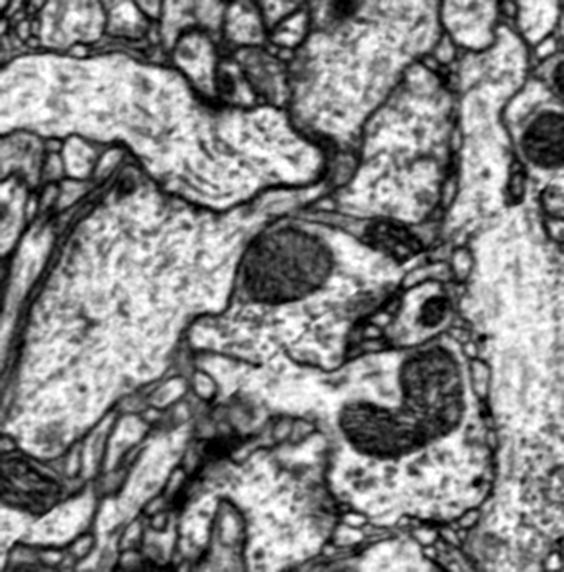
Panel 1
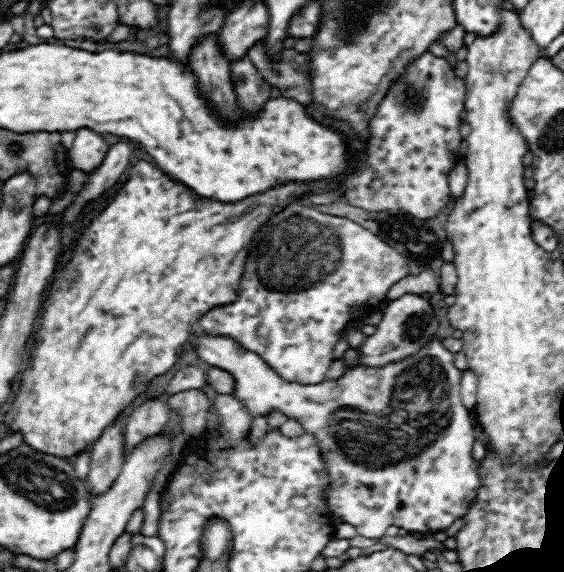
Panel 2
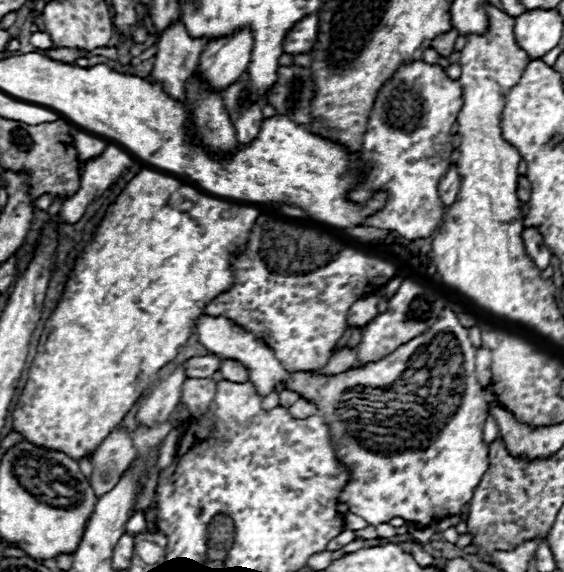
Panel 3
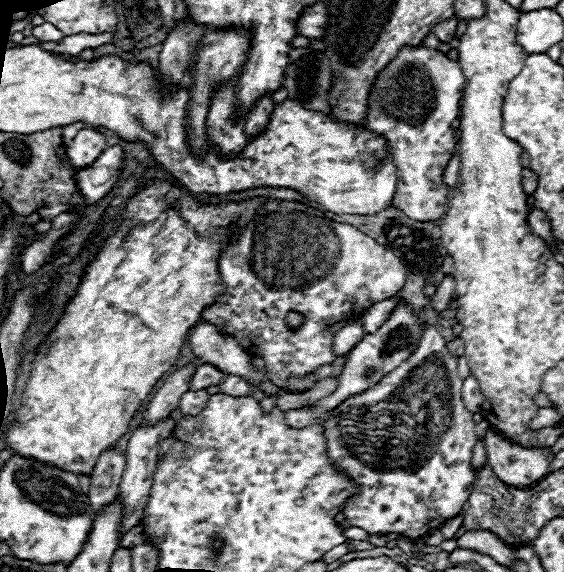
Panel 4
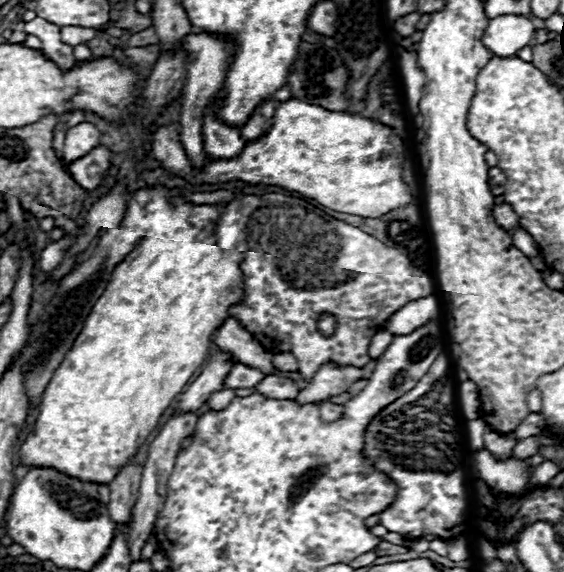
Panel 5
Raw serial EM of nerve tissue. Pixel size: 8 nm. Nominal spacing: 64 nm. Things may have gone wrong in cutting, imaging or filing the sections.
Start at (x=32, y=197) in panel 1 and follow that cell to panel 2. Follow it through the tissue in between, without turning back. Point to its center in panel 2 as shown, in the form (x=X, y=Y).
(x=42, y=207)

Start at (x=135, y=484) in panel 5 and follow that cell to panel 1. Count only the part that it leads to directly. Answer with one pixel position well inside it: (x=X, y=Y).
(x=95, y=441)

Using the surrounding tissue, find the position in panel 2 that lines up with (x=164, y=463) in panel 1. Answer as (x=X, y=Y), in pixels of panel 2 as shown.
(x=152, y=471)

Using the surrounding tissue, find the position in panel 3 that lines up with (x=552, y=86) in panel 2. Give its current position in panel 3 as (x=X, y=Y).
(x=548, y=93)

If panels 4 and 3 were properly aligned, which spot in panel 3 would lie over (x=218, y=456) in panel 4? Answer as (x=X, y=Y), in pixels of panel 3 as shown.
(x=223, y=445)

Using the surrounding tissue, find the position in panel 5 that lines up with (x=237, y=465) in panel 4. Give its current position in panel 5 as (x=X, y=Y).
(x=259, y=467)

